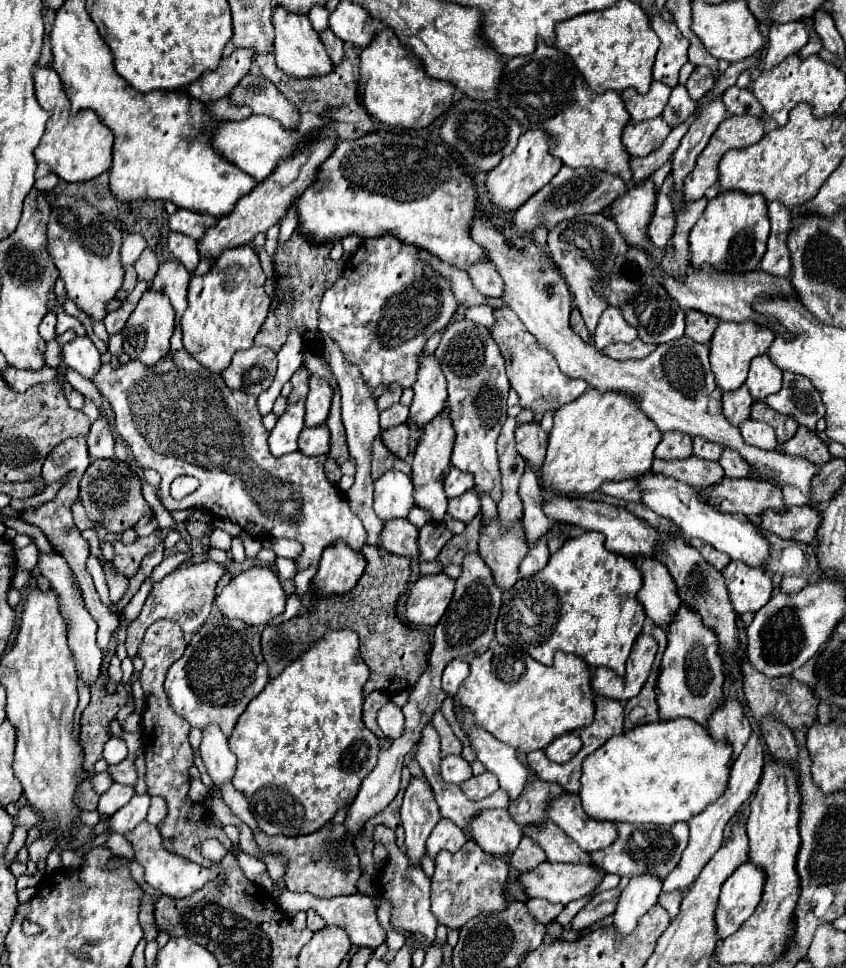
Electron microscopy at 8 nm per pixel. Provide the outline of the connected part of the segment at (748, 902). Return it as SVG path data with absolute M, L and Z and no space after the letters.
M750 862L742 864L722 886L716 924L720 940L734 934L740 924L750 918L760 902L766 882L766 872Z

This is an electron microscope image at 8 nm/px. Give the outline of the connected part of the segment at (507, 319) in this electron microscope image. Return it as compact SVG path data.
M496 308L494 318L496 322L490 328L492 338L500 346L500 352L506 360L506 374L510 378L512 390L516 390L520 396L520 408L532 410L534 422L540 422L546 412L558 410L560 406L576 400L588 388L584 380L570 378L558 368L554 356L536 342L536 338L526 330L526 326L516 318L510 308Z

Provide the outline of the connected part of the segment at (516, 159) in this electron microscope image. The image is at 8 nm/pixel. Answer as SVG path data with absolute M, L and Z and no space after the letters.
M530 130L530 132L524 132L520 136L520 142L514 150L514 154L502 158L502 162L488 174L486 178L486 192L488 192L488 198L490 202L504 210L504 212L510 212L510 210L516 210L520 208L532 194L536 194L542 186L546 186L556 174L558 170L562 168L562 162L558 162L558 158L554 158L550 152L548 152L548 138L546 138L546 132L544 130Z

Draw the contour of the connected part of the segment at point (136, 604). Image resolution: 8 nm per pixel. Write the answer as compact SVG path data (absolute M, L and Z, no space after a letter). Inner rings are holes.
M146 578L144 582L142 582L142 586L140 586L140 590L132 596L132 600L124 606L124 610L122 610L122 614L120 617L126 624L130 624L136 616L138 616L138 612L140 612L140 608L144 606L144 600L148 598L148 594L150 594L150 590L152 590L152 580L150 578Z

